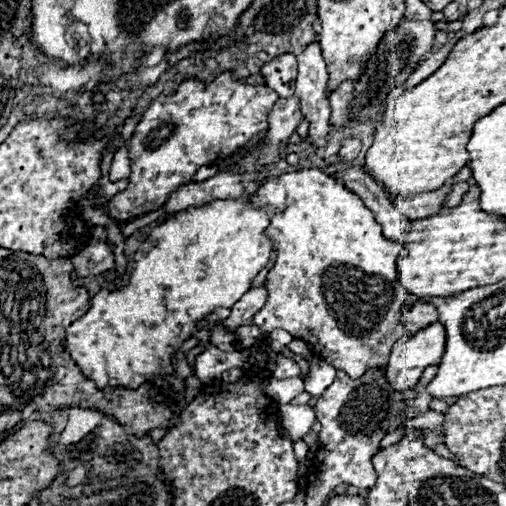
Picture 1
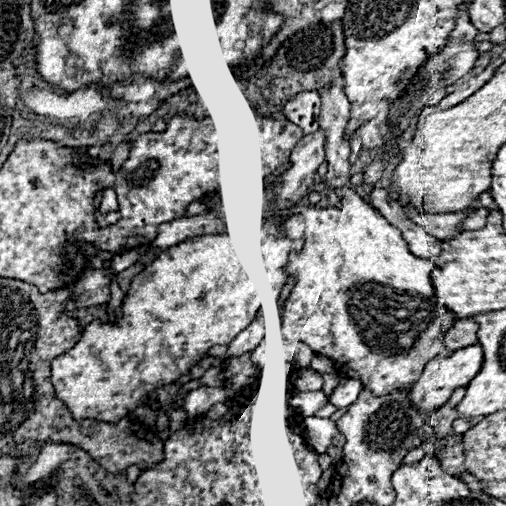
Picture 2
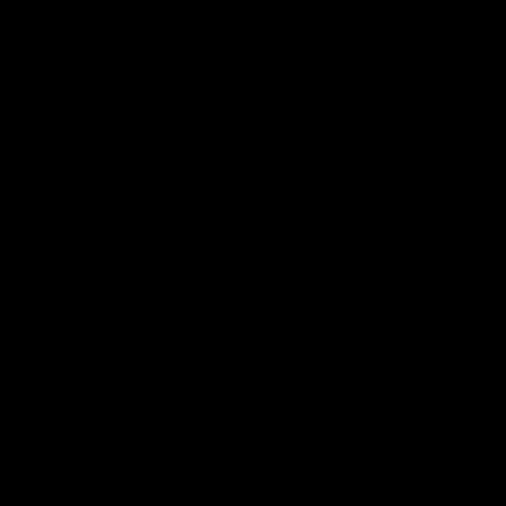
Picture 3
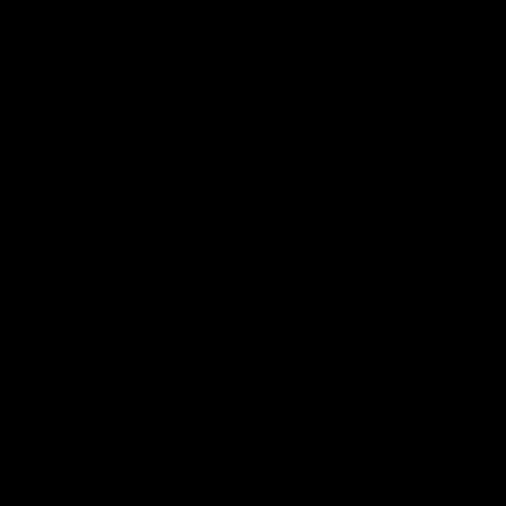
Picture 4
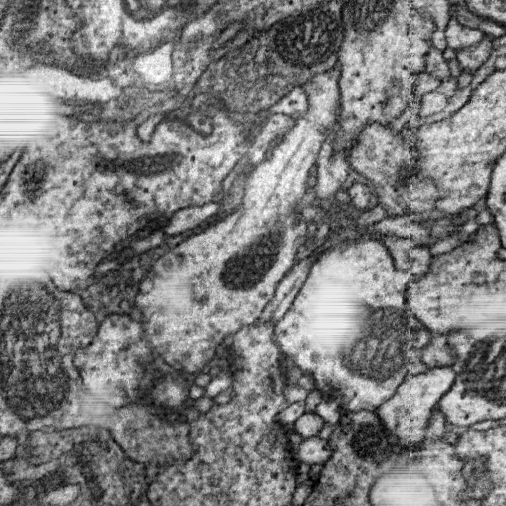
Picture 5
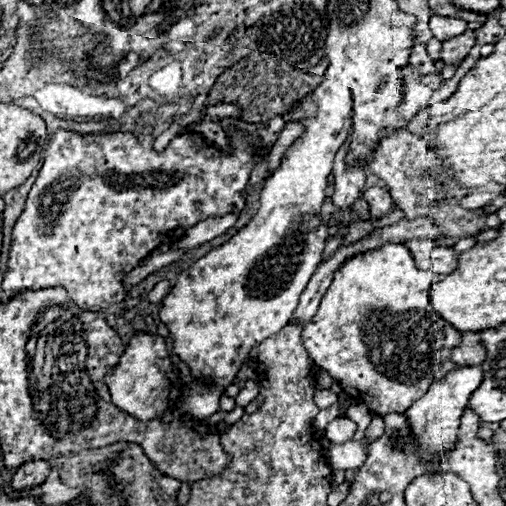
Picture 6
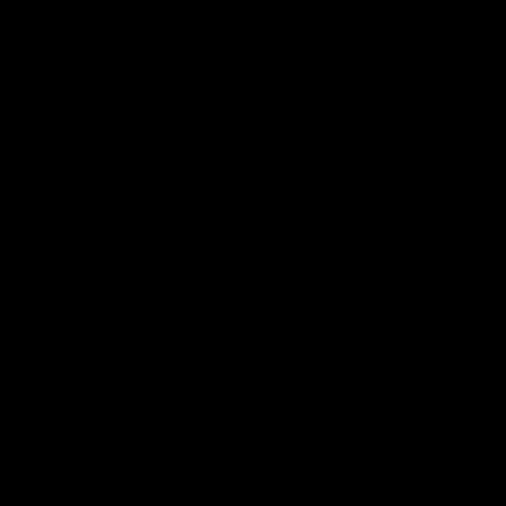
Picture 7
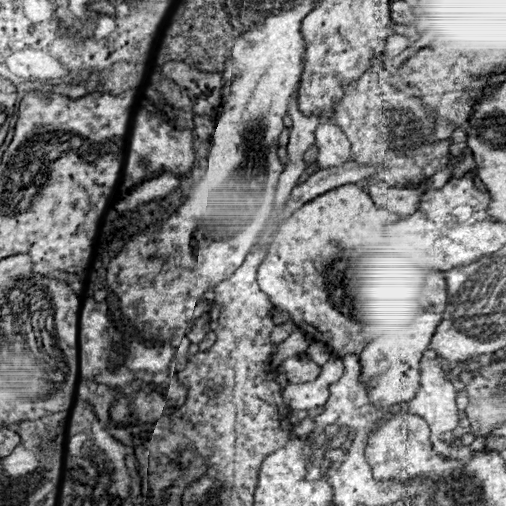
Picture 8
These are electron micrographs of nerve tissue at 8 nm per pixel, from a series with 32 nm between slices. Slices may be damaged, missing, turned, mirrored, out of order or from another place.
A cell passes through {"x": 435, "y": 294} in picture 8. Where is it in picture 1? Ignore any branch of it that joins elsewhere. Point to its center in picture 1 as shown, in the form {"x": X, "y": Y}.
{"x": 414, "y": 317}

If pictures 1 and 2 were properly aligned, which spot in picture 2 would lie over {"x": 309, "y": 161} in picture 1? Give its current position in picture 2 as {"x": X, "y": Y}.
{"x": 327, "y": 198}

